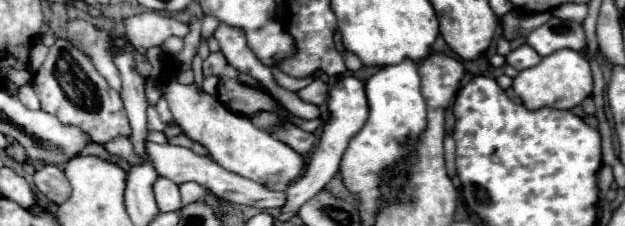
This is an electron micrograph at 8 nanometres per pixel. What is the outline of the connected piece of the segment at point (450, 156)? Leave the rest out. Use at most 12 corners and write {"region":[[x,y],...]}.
{"region":[[452,133],[444,139],[446,169],[454,175],[454,139]]}

